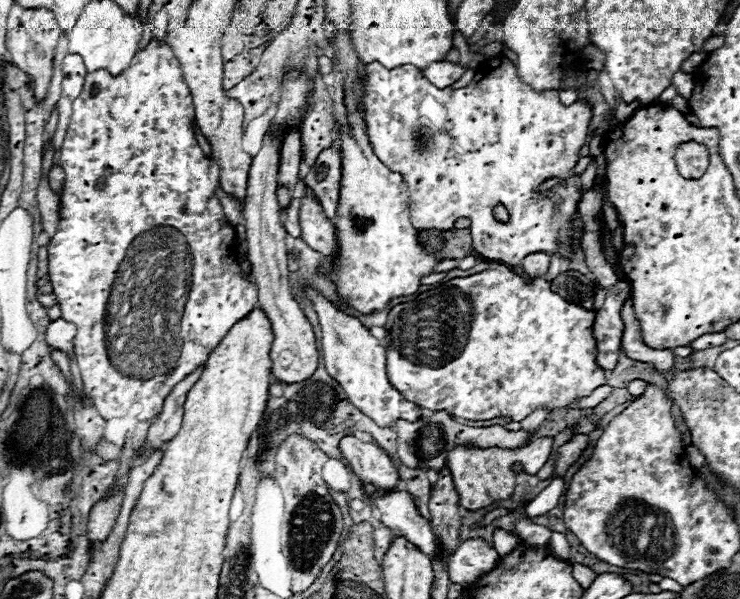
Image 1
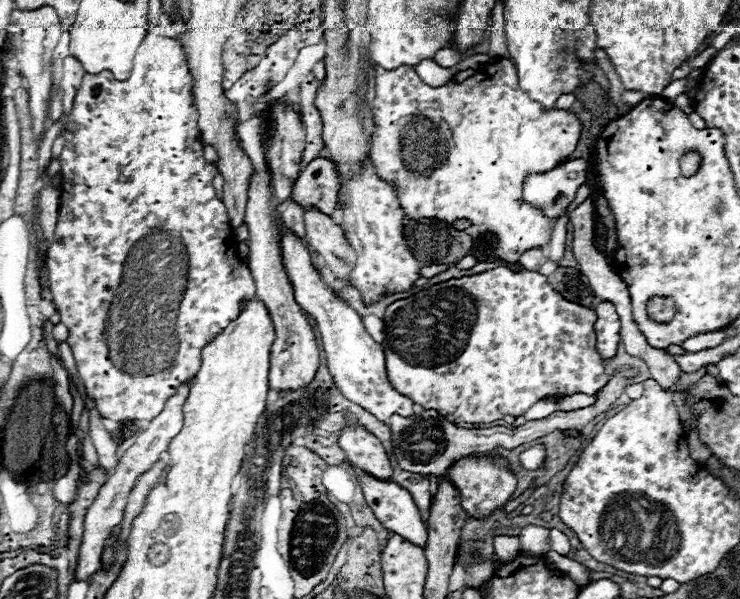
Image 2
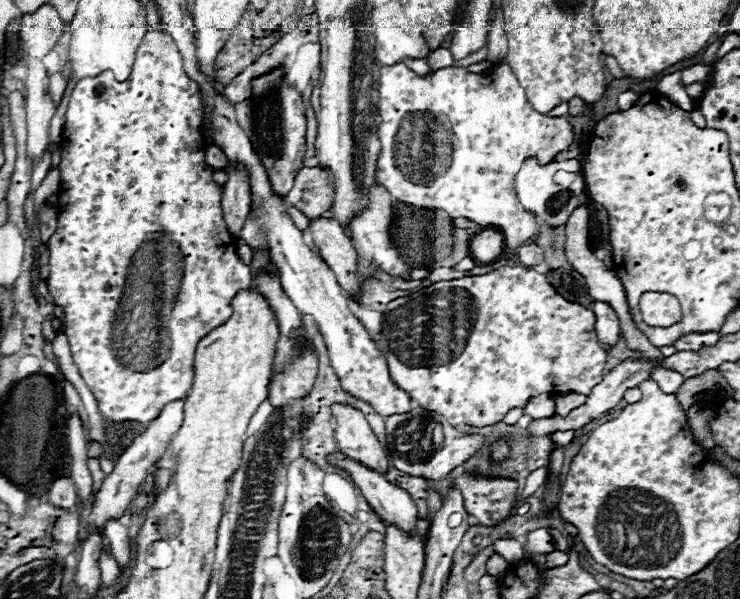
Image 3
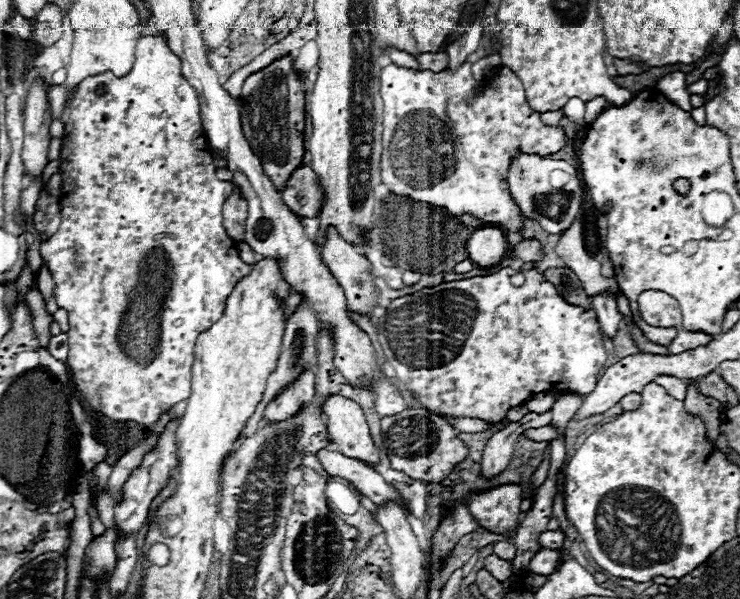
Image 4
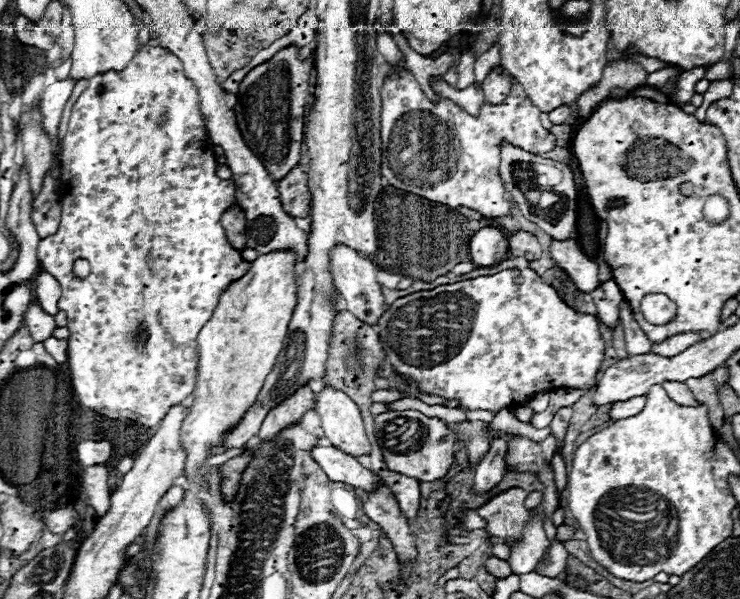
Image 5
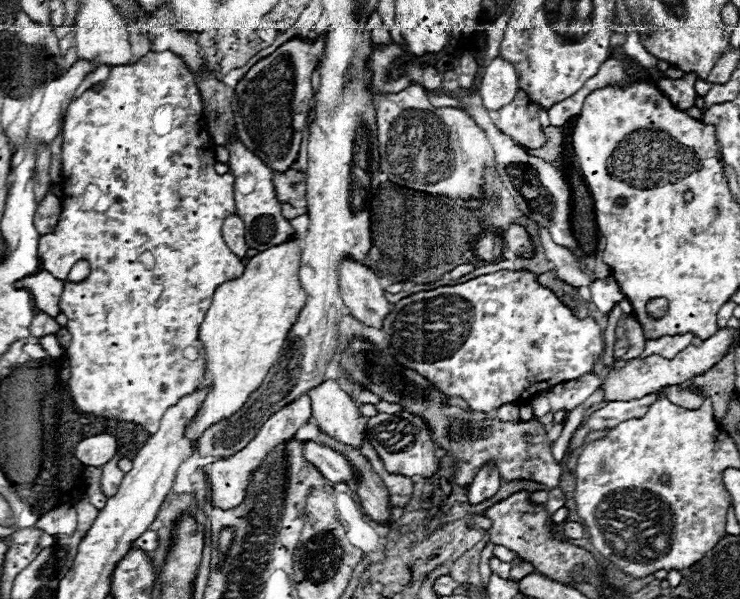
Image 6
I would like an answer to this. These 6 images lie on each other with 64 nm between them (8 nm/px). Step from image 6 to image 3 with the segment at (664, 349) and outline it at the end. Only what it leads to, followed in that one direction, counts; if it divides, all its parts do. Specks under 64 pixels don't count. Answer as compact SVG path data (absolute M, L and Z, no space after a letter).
M694 332L694 334L684 334L674 342L674 348L678 352L682 350L696 350L696 348L704 348L708 344L716 344L716 340L720 340L720 332Z

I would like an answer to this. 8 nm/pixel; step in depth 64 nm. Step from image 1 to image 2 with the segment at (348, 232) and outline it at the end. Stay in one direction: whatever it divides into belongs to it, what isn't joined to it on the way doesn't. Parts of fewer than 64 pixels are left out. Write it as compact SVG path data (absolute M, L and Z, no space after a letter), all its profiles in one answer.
M364 158L362 170L356 174L354 180L346 184L342 194L346 198L344 220L340 226L344 228L344 234L356 252L356 266L352 270L350 282L362 292L364 304L378 300L384 294L384 286L388 286L390 292L410 290L412 284L418 280L420 262L412 256L402 234L404 212L392 186L380 180L372 170L372 162Z

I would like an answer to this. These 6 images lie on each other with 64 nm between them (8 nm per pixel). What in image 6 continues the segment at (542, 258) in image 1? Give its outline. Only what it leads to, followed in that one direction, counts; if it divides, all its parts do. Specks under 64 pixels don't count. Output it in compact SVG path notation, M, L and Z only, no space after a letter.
M510 224L508 228L504 228L502 232L502 240L506 244L508 250L512 250L518 256L532 256L534 254L534 246L536 242L532 240L532 236L518 224Z

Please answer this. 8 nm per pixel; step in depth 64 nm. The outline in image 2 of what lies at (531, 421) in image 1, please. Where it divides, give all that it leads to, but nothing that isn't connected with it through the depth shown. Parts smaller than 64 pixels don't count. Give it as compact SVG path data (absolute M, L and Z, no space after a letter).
M540 400L536 402L534 406L528 408L528 412L524 414L526 420L538 420L538 418L544 418L544 416L550 416L552 412L556 412L558 406L554 400Z

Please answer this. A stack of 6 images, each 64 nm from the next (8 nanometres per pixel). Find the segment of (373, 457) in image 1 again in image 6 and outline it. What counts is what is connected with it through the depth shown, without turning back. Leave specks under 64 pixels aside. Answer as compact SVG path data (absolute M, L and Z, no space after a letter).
M336 380L322 382L320 386L312 388L308 392L308 396L312 400L312 416L318 420L318 426L324 432L328 432L330 436L336 436L340 442L344 442L348 446L354 446L354 448L362 446L364 436L362 436L362 422L360 422L360 416L358 416L358 408L352 402L352 398L346 392L340 390Z

